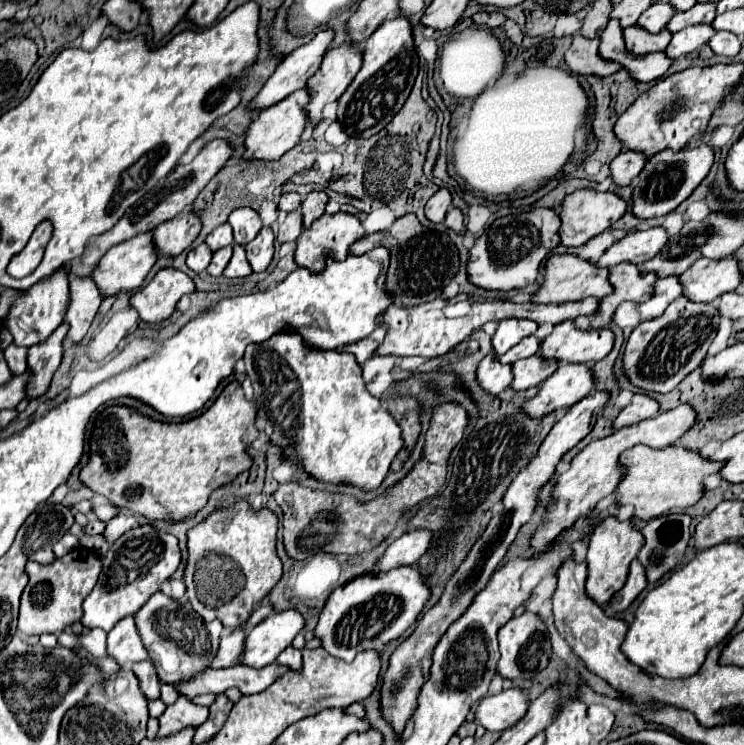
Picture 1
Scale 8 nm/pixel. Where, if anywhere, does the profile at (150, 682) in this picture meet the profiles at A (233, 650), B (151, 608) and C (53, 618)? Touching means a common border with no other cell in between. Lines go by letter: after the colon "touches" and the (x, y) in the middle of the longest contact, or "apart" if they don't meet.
A: apart
B: touches (154, 670)
C: apart

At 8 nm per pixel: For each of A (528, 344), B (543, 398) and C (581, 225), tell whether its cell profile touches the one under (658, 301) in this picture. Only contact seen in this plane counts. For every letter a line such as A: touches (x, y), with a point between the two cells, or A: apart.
A: apart
B: apart
C: apart

